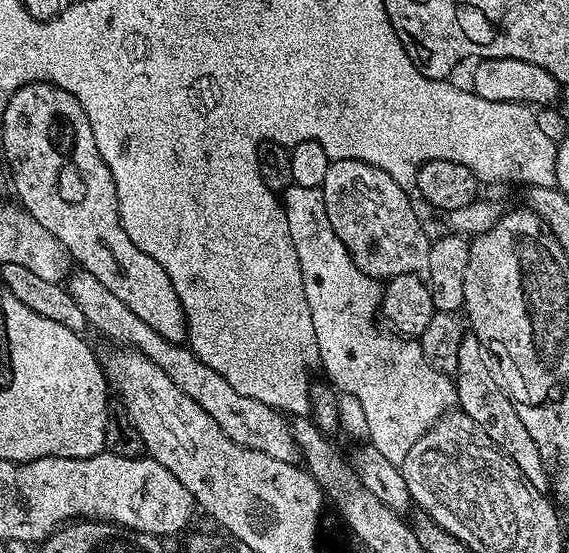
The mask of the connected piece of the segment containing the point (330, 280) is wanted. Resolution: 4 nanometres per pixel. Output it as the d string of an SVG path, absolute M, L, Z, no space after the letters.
M292 183L287 189L281 190L280 200L288 219L288 235L292 235L292 247L296 247L296 259L300 263L304 295L312 315L312 331L318 344L317 360L320 365L322 361L329 384L364 407L364 416L368 419L369 444L374 445L376 451L388 459L388 463L401 466L416 439L423 437L445 413L457 406L458 393L454 389L451 374L438 373L436 367L424 359L424 351L417 340L407 339L385 328L378 329L374 316L377 318L380 313L383 286L356 267L352 255L344 243L340 243L336 231L332 231L321 188L313 189Z

